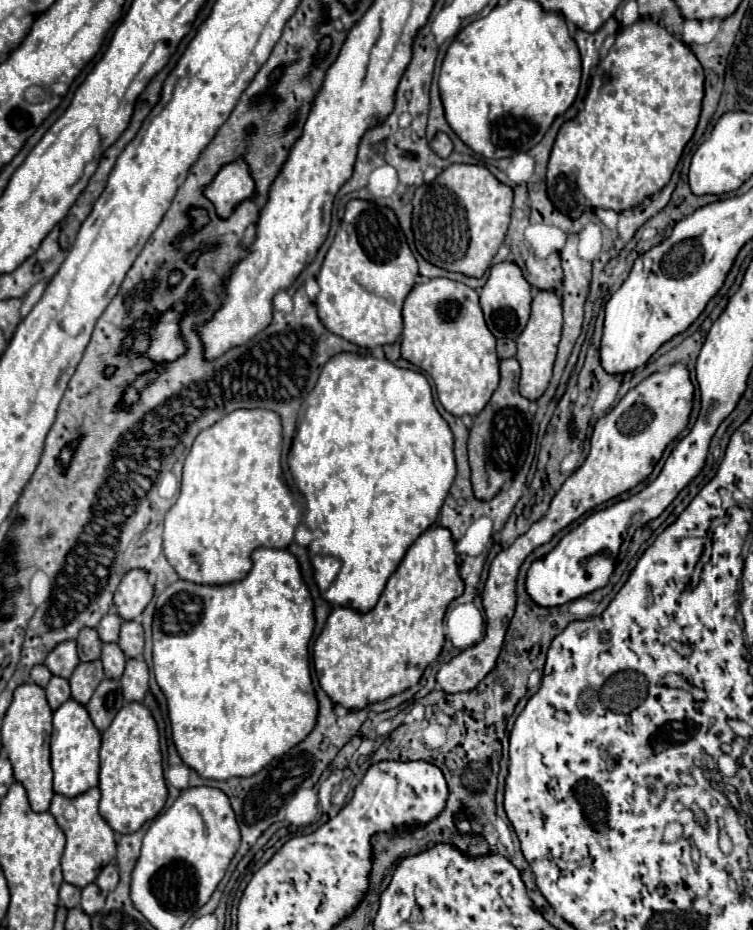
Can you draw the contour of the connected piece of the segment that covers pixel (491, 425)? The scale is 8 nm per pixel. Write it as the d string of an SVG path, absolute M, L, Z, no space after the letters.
M515 358L501 360L501 382L493 392L491 400L481 414L473 418L473 428L469 432L469 464L471 464L471 484L473 494L479 500L491 500L505 482L523 468L531 444L531 402L517 392L519 380L519 362Z

